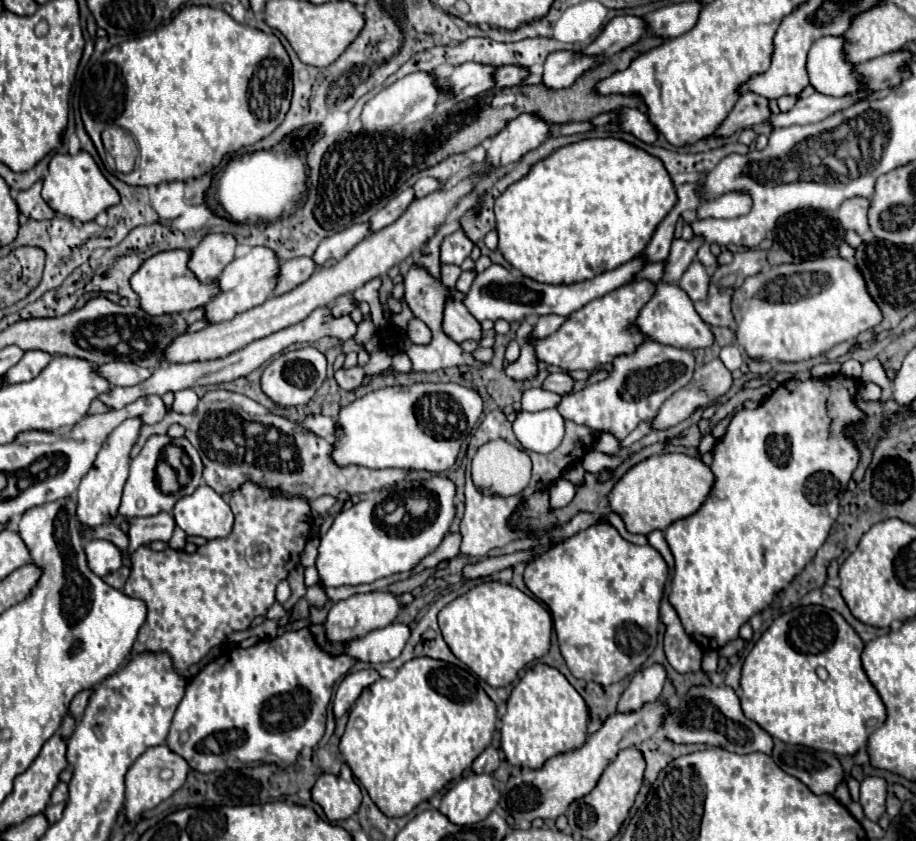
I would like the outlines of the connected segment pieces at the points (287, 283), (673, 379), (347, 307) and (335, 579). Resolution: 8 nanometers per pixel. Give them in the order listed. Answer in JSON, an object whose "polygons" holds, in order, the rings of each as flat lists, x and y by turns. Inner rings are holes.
{"polygons":[[[292,258,292,260,282,262,274,294,280,296,284,292,290,292,292,288,296,288,304,280,308,280,308,276,314,272,314,268,316,268,316,264,312,264,312,258]],[[642,342,636,346,632,354,622,354,612,360,612,370,608,376,572,396,564,396,562,402,558,404,558,412,562,414,564,420,572,420,576,424,588,426,594,432,608,432,616,436,618,440,626,438,640,422,650,420,656,416,660,404,670,398,676,390,680,390,688,380,692,378,694,372,694,356,690,350,682,348,672,348,672,346,662,346,662,344,652,344,652,342],[628,374,638,376,638,392,642,396,634,396,634,400,622,400,620,390,624,386,624,380]],[[344,294,344,296,338,296,334,302,330,302,330,314,334,316,334,318,340,318,340,316,346,316,346,314,350,314,354,308,358,308,358,300,350,294]],[[434,476,420,488,384,488,336,516,332,528,320,538,316,570,324,586,358,586,378,578,412,570,442,542,456,514,456,486,446,476],[390,502,396,502,392,512]]]}

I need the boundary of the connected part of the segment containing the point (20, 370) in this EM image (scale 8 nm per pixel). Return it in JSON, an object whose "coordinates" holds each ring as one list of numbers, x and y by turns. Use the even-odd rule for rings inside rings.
{"coordinates":[[28,350,22,360,12,366,4,376,2,376,2,384,18,384,18,382,28,382,32,378,38,376,38,372,42,372,48,362,52,360,52,356,48,356,46,352,40,350]]}

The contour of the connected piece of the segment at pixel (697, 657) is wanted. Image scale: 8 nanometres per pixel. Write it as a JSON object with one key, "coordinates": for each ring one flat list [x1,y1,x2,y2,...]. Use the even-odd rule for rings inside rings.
{"coordinates":[[667,595,662,599,660,616,662,616,662,622,666,624,664,650,666,650,666,658,668,658,670,666,676,672,696,672,696,670,700,670,702,650,696,642,692,642,686,636,674,608,668,604]]}

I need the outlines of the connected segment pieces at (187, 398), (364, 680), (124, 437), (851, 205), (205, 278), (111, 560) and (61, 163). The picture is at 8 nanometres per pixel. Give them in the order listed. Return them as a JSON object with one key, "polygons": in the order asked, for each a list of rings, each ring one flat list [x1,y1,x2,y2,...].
{"polygons":[[[180,390,176,392,176,400,172,404,172,410,174,412,180,412,180,414,190,414,194,412,198,406,198,396,194,390]],[[372,668,348,674,348,676,340,682,340,686,338,686,336,694,334,694,334,702,332,702,332,706,334,706,334,708,332,708,332,710,334,710,334,716,336,716,336,718,344,716,344,714,352,708,352,704,356,702,356,698,362,694,362,690,368,688,370,684,374,684,378,678,380,678,380,674,378,674,376,670,372,670]],[[138,416,136,418,128,418,118,428,112,430,108,440,100,448,92,470,84,476,84,480,80,482,80,488,78,488,78,510,76,510,76,516,78,516,78,520,82,524,100,526,100,524,110,524,110,522,116,520,120,498,122,498,122,486,124,486,124,482,128,478,130,450,132,450,132,446,138,440,140,428,142,428,142,420]],[[860,198,846,200,838,210,838,222,844,230,854,230,856,234,862,236,864,232,868,232,866,212,868,212,868,200]],[[206,234,196,250,190,250,188,268,200,282,212,282,234,260,234,250,232,234]],[[90,540,84,544,84,550,88,556,90,570,98,576,106,576,110,572,116,572,122,566,120,548,116,548,108,540]],[[80,150,74,156,56,154,50,160,48,176,44,178,42,198,54,212,68,216,72,220,80,220,80,222,90,222,102,210,108,210,110,206,116,206,120,202,120,194,116,192,116,188,104,178,98,164,94,162,94,158,84,150]]]}

